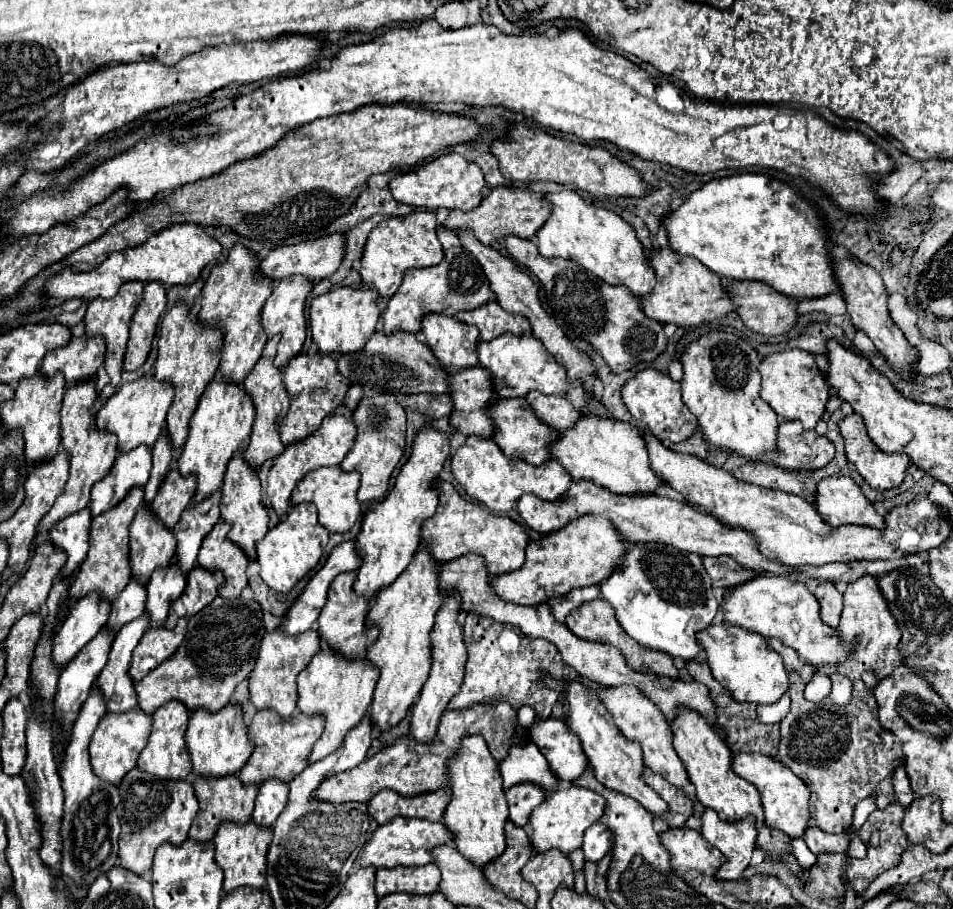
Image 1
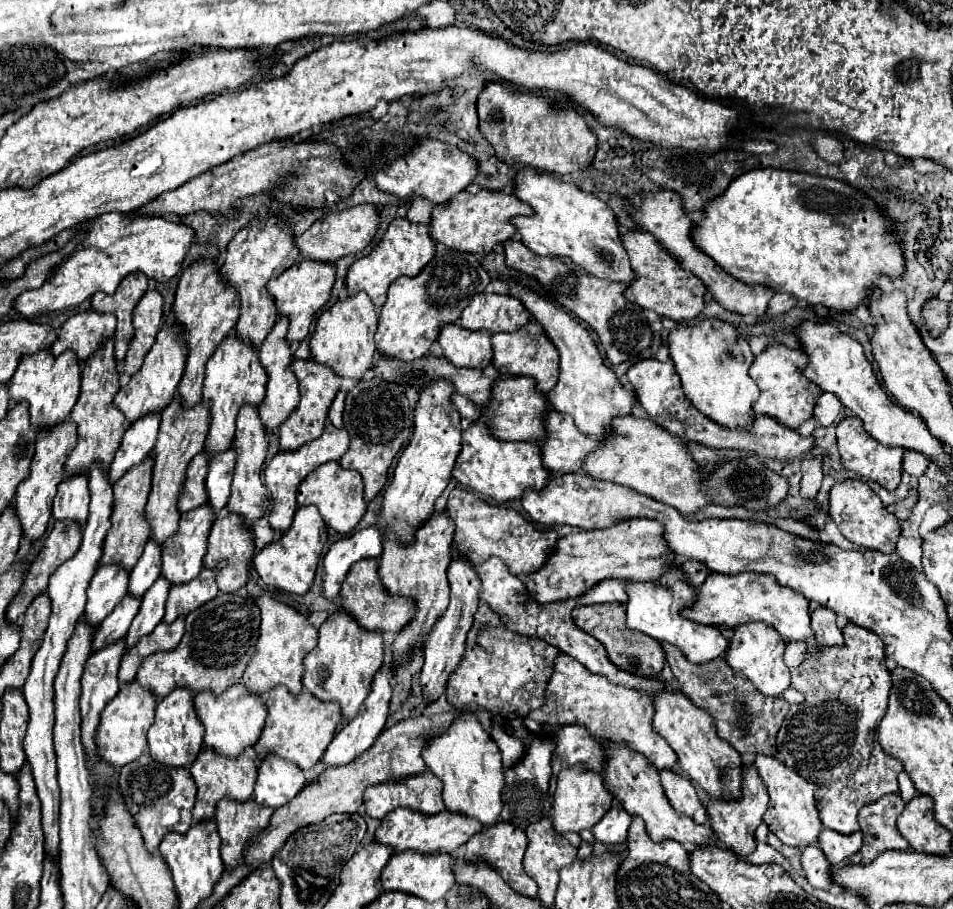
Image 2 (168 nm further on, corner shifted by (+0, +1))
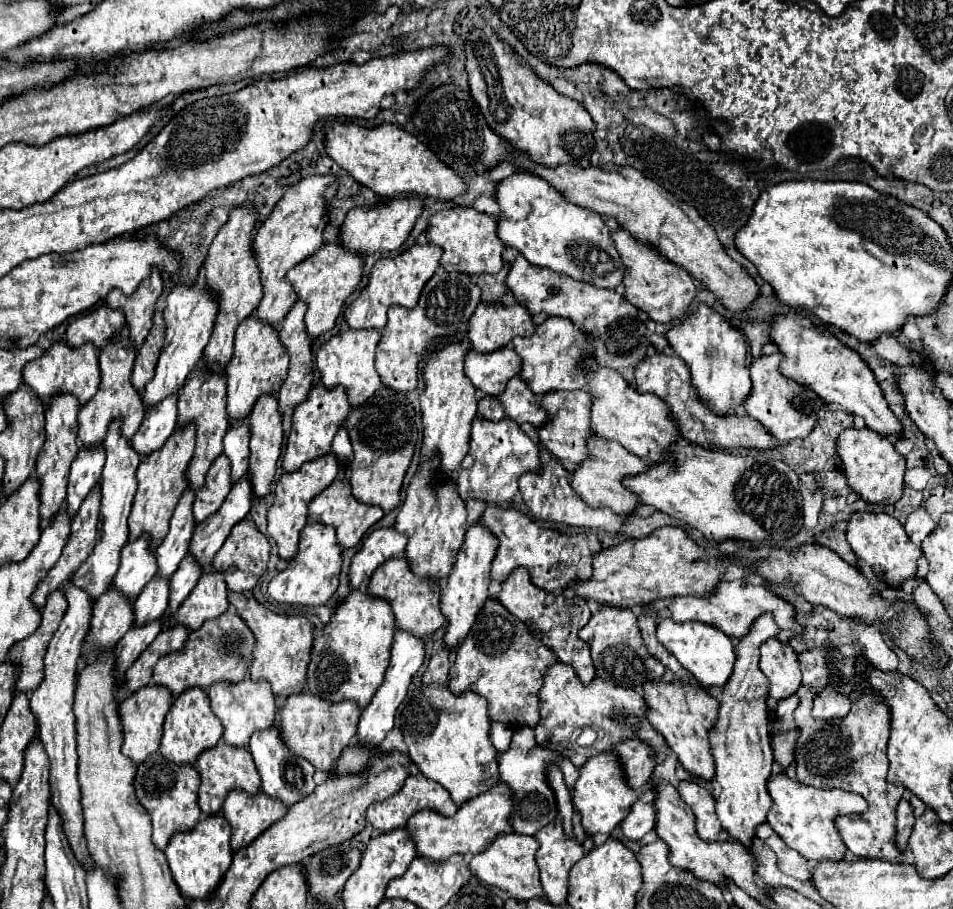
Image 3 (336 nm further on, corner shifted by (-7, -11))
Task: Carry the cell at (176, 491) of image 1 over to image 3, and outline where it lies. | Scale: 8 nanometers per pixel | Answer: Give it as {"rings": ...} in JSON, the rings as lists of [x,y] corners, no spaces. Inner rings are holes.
{"rings":[[[222,454],[212,462],[212,466],[206,474],[206,482],[204,482],[202,490],[198,490],[198,494],[196,494],[196,500],[194,500],[196,522],[202,522],[208,516],[212,516],[214,512],[218,512],[218,508],[222,506],[222,502],[230,490],[232,490],[230,462],[226,462],[226,456]]]}

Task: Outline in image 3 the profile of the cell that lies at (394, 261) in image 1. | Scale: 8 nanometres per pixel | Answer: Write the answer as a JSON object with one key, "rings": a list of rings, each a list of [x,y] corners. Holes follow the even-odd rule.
{"rings":[[[414,244],[406,252],[394,258],[382,258],[374,264],[368,286],[362,290],[362,294],[346,308],[344,318],[350,328],[376,328],[382,330],[386,324],[386,312],[390,306],[402,306],[402,308],[414,308],[418,302],[418,296],[424,288],[424,284],[430,280],[430,276],[436,272],[440,262],[442,248],[434,244],[418,246]]]}

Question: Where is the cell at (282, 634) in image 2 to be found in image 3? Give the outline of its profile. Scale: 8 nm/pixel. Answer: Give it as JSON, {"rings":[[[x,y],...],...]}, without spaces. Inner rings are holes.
{"rings":[[[228,592],[230,604],[236,608],[238,616],[248,624],[256,638],[254,646],[254,660],[250,666],[252,680],[268,680],[272,686],[272,692],[276,696],[290,696],[300,694],[306,686],[306,670],[310,664],[310,650],[314,640],[314,626],[304,616],[286,616],[276,614],[268,608],[264,608],[252,592]]]}

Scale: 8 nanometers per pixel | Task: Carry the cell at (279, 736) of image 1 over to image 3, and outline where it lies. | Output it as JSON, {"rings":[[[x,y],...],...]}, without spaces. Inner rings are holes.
{"rings":[[[300,692],[288,698],[286,706],[280,710],[280,730],[282,738],[290,750],[302,754],[314,768],[330,772],[336,766],[342,750],[352,742],[358,732],[360,706],[356,702],[326,702],[310,692]]]}

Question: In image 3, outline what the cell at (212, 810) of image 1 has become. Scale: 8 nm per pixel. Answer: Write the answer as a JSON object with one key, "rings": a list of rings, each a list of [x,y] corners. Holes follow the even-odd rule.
{"rings":[[[218,742],[214,748],[208,748],[198,756],[196,766],[198,766],[198,772],[202,776],[198,804],[206,816],[218,814],[222,810],[222,802],[224,802],[226,794],[234,788],[242,788],[248,794],[256,794],[260,790],[260,774],[256,770],[252,754],[246,746],[236,748],[236,746],[222,746],[222,742]]]}

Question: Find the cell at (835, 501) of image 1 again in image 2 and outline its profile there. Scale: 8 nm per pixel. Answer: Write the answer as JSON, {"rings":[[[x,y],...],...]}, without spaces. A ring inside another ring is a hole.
{"rings":[[[843,480],[837,482],[829,492],[829,516],[841,530],[841,534],[851,540],[853,544],[867,546],[873,550],[879,550],[883,554],[889,554],[895,548],[895,542],[899,538],[899,524],[893,514],[885,510],[879,496],[861,480]]]}

